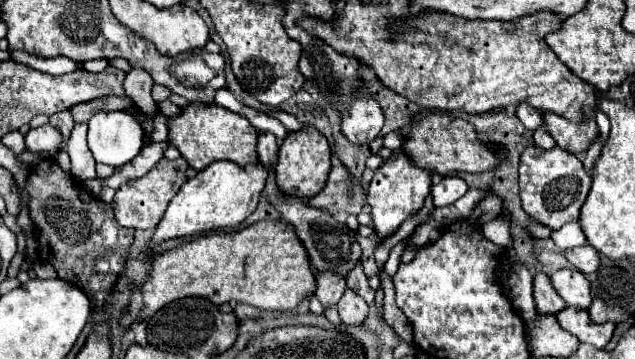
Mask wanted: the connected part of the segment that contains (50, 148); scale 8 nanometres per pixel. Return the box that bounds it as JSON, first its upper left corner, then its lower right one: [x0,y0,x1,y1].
[26,125,62,157]

